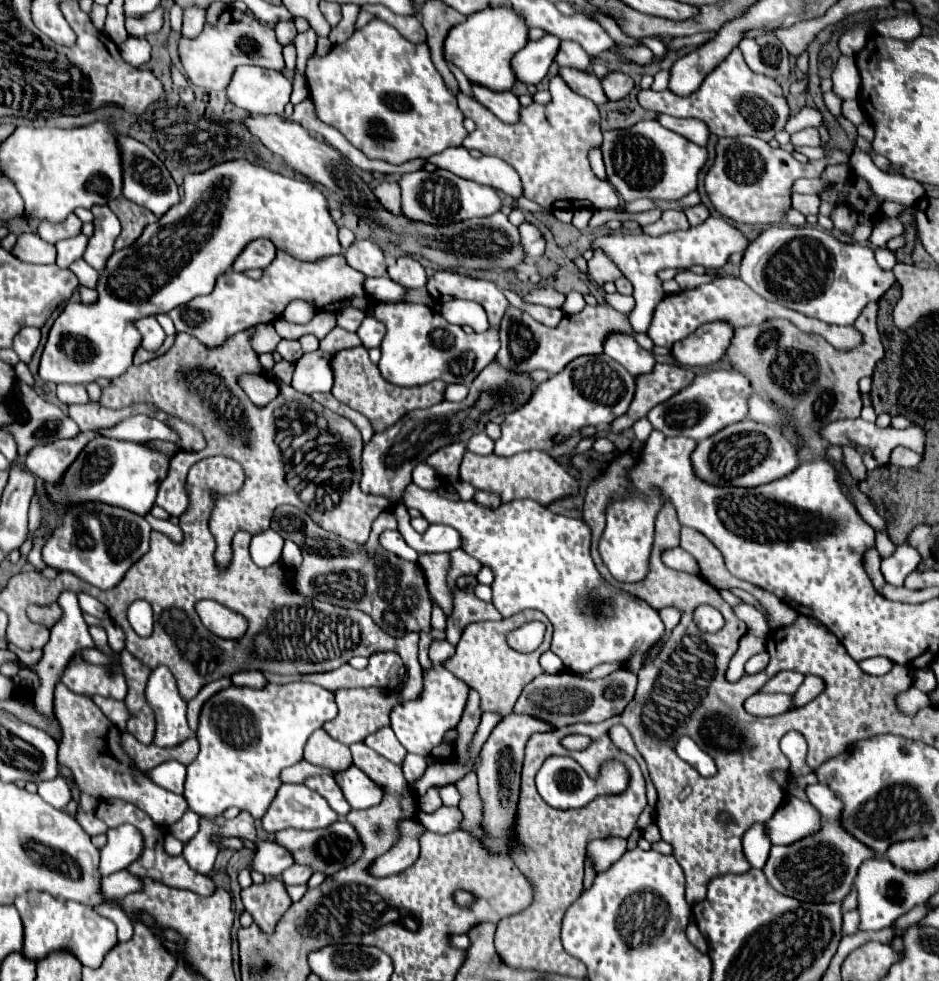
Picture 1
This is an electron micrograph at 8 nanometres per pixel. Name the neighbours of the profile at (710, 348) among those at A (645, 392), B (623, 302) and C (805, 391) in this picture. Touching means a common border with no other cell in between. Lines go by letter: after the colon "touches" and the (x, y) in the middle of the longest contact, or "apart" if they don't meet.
A: touches (685, 365)
B: apart
C: touches (729, 343)

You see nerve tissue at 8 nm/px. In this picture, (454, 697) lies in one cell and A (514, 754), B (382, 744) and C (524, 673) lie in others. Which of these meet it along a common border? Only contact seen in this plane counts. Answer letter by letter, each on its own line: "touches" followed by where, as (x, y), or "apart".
A: apart
B: touches (398, 740)
C: touches (453, 673)

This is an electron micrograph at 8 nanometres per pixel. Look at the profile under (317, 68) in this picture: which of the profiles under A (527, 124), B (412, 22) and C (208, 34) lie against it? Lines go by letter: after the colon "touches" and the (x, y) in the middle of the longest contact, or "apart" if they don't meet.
A: touches (459, 107)
B: touches (398, 32)
C: apart

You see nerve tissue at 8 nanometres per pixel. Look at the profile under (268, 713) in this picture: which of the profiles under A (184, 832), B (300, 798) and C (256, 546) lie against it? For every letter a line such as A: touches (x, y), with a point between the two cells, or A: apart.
A: touches (194, 811)
B: touches (271, 801)
C: apart

